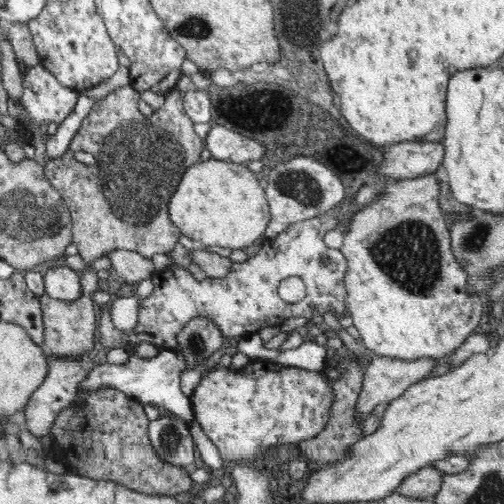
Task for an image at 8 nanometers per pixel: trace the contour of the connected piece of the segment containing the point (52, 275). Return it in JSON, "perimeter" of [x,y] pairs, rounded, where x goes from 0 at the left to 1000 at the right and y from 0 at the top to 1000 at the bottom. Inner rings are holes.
{"perimeter":[[[135,528],[95,532],[91,548],[91,579],[107,595],[123,599],[159,599],[163,591],[163,548],[143,540]]]}

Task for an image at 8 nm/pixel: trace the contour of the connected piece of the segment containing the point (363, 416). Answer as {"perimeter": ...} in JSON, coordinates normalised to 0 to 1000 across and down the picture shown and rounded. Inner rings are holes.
{"perimeter":[[[726,702],[726,742],[722,742],[718,778],[714,778],[714,790],[706,802],[706,841],[722,845],[722,837],[730,829],[738,829],[738,821],[742,821],[742,813],[750,813],[750,806],[762,806],[762,813],[766,813],[778,794],[790,794],[806,774],[813,774],[833,754],[841,754],[865,722],[869,718],[861,718],[857,710],[837,710],[825,718],[798,718],[798,714],[758,710],[746,702]]]}

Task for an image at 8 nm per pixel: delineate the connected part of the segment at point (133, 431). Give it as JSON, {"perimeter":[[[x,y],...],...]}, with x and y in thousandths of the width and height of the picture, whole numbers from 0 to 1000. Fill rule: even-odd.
{"perimeter":[[[202,774],[194,782],[167,786],[163,798],[147,794],[111,833],[103,865],[119,873],[119,889],[107,901],[135,917],[147,940],[183,948],[190,956],[226,956],[242,968],[258,968],[294,984],[353,984],[385,972],[373,933],[333,925],[317,917],[298,881],[298,837],[278,802],[258,798],[234,774]]]}

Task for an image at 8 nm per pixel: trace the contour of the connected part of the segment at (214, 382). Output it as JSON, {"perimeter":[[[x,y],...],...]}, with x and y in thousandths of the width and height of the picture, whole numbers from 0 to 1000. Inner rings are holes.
{"perimeter":[[[496,714],[472,738],[456,730],[417,734],[381,782],[381,813],[393,845],[429,881],[452,921],[532,913],[544,925],[563,901],[579,909],[595,901],[607,913],[595,897],[595,877],[619,873],[647,853],[663,798],[663,762],[643,738],[567,730],[532,714]]]}

